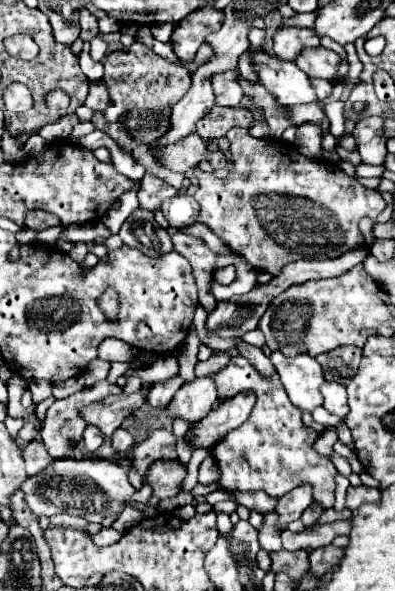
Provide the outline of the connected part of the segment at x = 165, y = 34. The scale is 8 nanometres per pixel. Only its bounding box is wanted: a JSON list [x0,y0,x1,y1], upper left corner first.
[151,22,175,43]

